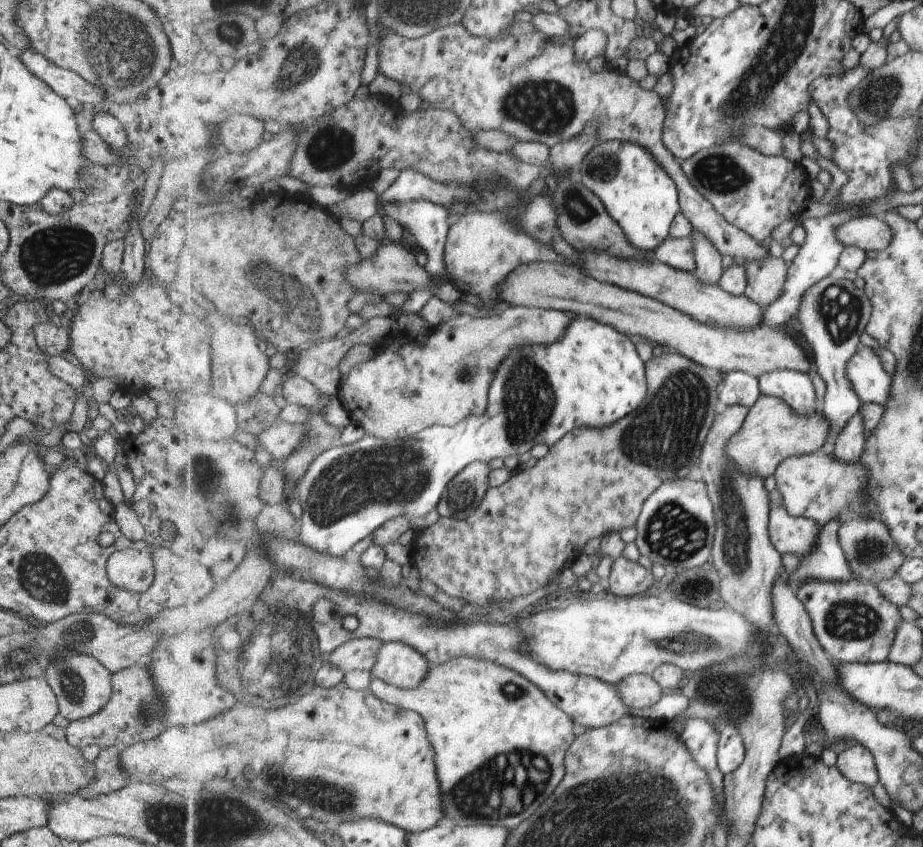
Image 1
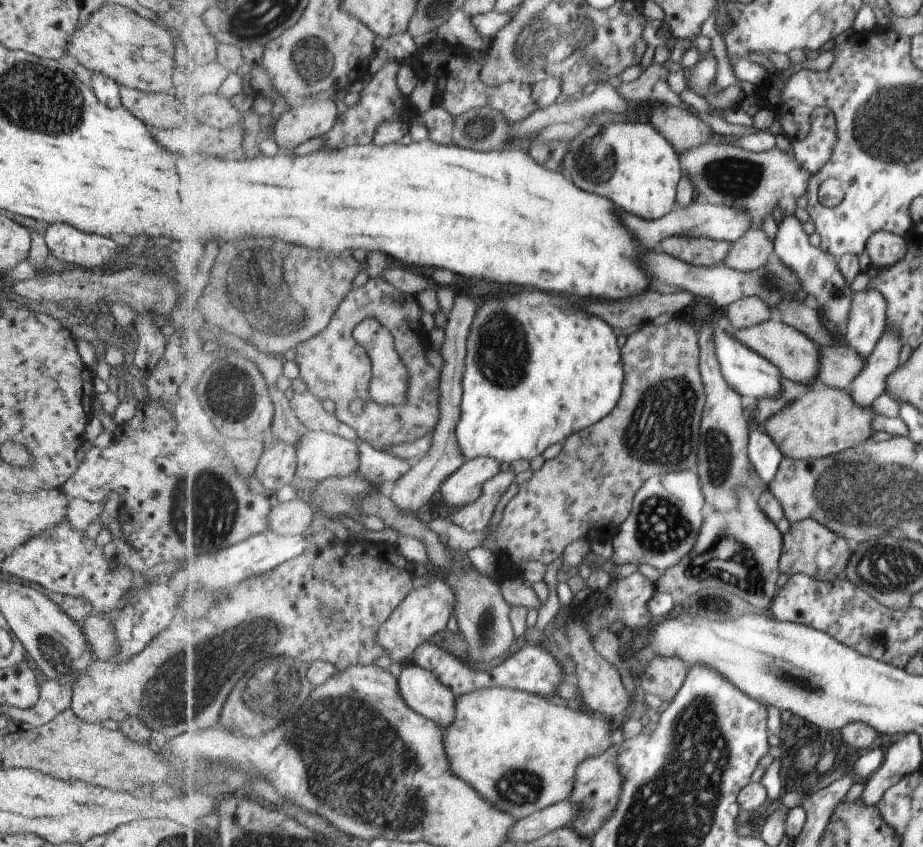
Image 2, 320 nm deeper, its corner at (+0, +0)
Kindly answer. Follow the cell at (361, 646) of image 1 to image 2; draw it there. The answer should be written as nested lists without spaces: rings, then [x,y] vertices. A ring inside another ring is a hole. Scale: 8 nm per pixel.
[[[439,577],[435,581],[421,583],[409,593],[409,596],[393,611],[388,621],[380,628],[380,643],[388,650],[389,658],[401,662],[413,657],[416,650],[427,643],[427,640],[439,632],[443,632],[456,614],[456,592],[445,580]]]

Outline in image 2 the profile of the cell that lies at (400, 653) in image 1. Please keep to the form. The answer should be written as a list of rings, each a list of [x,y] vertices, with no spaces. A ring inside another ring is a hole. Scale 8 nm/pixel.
[[[417,664],[402,669],[398,685],[404,701],[414,711],[444,729],[456,719],[458,696],[430,670]]]

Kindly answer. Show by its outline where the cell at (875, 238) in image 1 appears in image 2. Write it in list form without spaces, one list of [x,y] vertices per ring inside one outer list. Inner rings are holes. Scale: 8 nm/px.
[[[877,231],[866,241],[864,251],[869,256],[871,266],[884,269],[895,265],[905,256],[907,240],[889,231]]]

